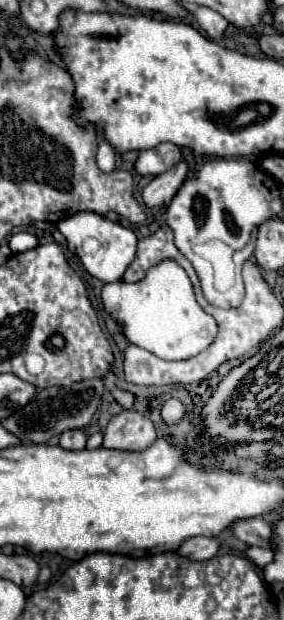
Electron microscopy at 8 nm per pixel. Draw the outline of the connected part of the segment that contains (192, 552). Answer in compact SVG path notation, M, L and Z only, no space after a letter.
M191 537L179 547L177 553L193 561L205 561L215 557L217 551L219 551L219 541L215 537Z

